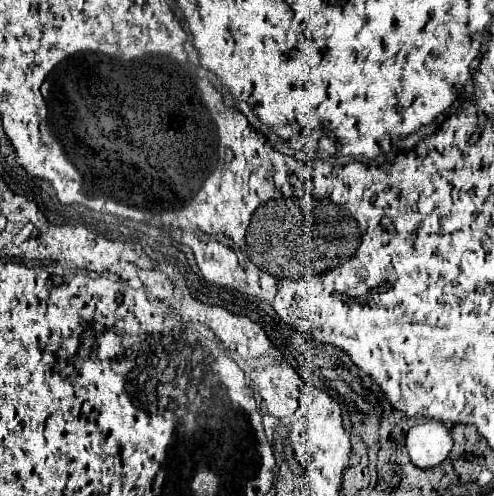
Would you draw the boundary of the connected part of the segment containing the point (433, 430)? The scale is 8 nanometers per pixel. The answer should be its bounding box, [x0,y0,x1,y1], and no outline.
[404,419,452,469]

